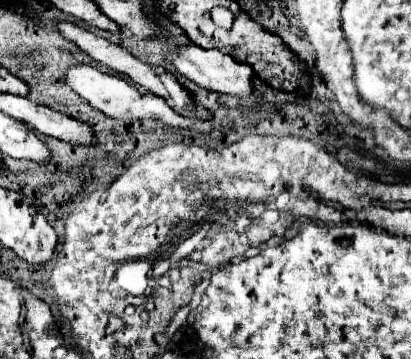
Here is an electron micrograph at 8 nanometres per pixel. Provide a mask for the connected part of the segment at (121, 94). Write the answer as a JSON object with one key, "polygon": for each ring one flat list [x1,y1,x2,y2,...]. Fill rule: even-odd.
{"polygon":[[71,66,65,72,65,82,83,98,87,100,91,106,95,106,97,110,101,110,103,114,107,114,109,118,115,120,145,120,145,118,153,118,153,120,163,120,169,126,179,126,179,114,175,114,167,102,163,102,163,98,155,96,155,94,141,94,135,86,131,86,129,82,111,76,111,74,103,74,93,66]]}

